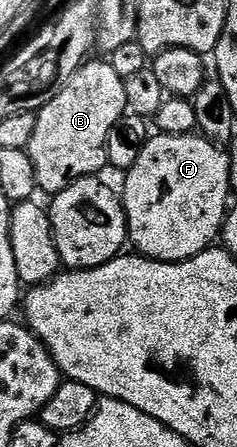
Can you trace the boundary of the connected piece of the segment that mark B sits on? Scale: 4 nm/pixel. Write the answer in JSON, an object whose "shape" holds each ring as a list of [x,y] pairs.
{"shape":[[[108,59],[92,60],[82,64],[71,82],[67,82],[63,94],[51,98],[51,102],[37,113],[35,135],[27,151],[42,193],[67,190],[67,186],[79,178],[97,176],[100,168],[104,169],[109,163],[107,138],[115,122],[127,115],[127,90],[125,80],[115,74],[115,66],[111,66]]]}

